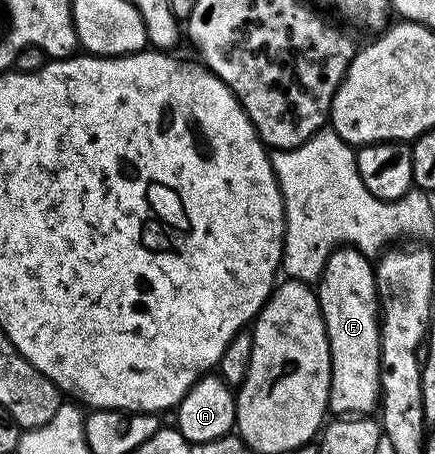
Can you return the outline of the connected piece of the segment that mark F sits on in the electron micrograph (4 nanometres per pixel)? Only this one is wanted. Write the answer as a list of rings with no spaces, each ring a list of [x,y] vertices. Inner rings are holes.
[[[340,247],[327,256],[317,282],[319,306],[331,352],[331,386],[327,408],[335,415],[371,415],[381,401],[381,339],[379,294],[375,292],[372,258],[360,249]]]

